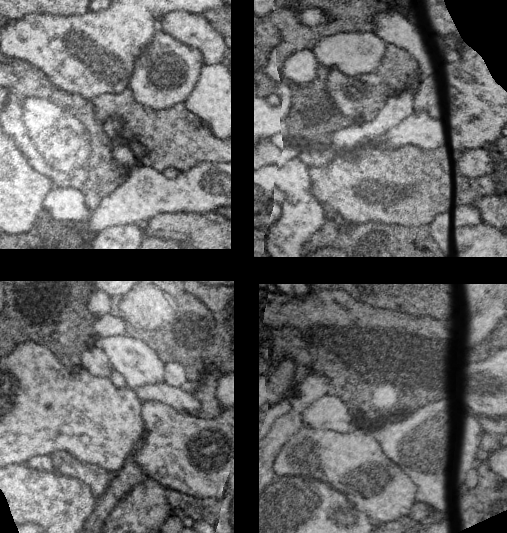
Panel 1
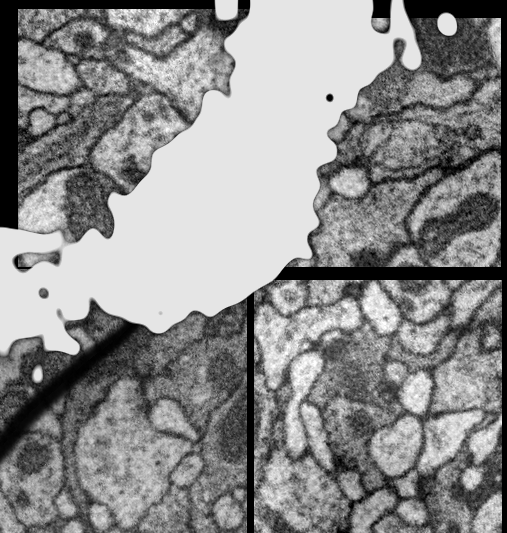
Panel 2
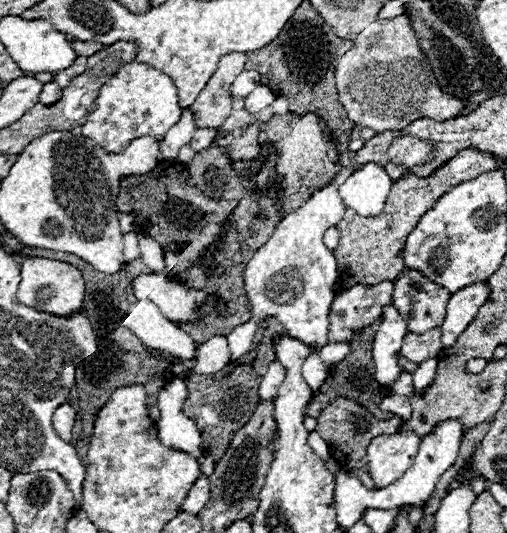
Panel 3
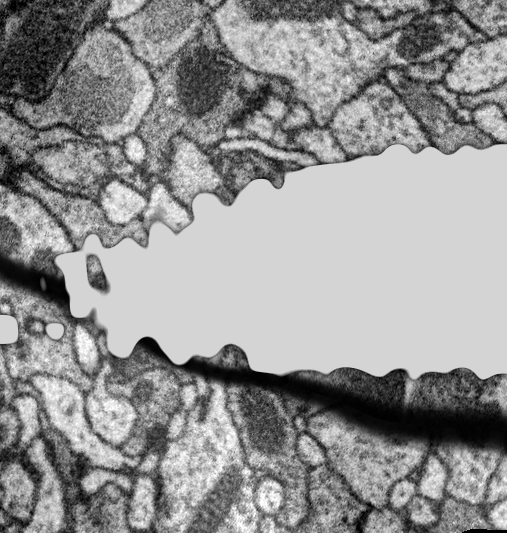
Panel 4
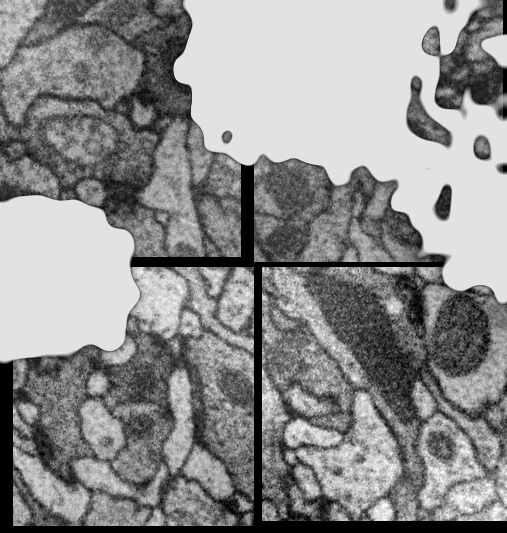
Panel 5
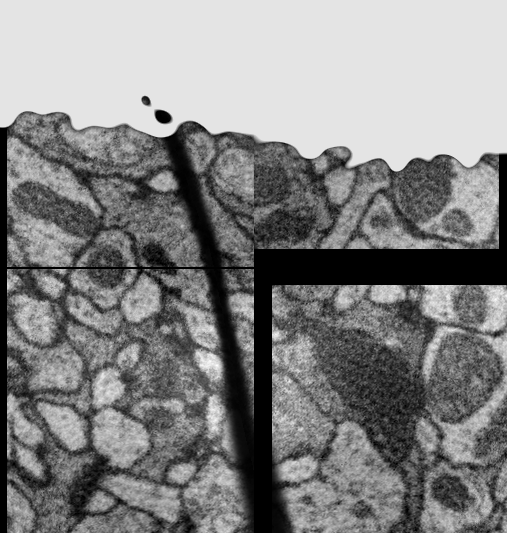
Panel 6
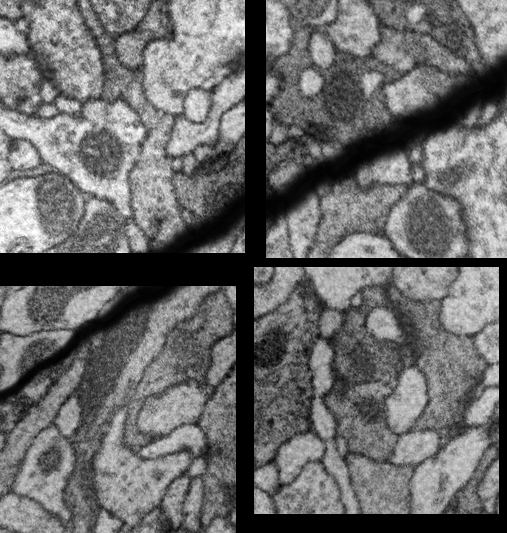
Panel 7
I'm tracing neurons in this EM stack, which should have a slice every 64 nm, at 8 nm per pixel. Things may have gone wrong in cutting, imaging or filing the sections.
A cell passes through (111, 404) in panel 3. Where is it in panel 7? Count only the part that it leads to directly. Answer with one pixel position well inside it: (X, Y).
(129, 486)

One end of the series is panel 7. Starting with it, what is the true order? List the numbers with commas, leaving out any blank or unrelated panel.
7, 5, 1, 6, 2, 4, 3

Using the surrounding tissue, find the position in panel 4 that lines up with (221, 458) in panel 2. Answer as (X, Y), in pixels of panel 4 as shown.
(275, 441)

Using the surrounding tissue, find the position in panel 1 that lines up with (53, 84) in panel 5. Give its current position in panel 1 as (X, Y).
(0, 138)

